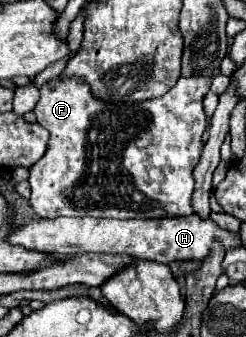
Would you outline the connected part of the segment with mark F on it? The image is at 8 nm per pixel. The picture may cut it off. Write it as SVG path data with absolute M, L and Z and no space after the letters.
M58 76L48 80L40 88L40 100L34 108L34 114L38 118L38 124L44 126L50 132L50 144L46 150L46 156L40 158L32 168L30 168L30 186L32 186L32 196L30 204L34 212L42 218L58 218L58 216L96 216L96 218L162 218L162 216L190 216L194 214L192 210L192 192L194 192L194 176L192 170L196 168L202 152L202 134L206 130L206 120L204 120L204 108L202 108L202 98L210 90L210 78L180 78L178 84L166 92L160 98L146 100L146 102L132 102L132 104L108 104L90 94L90 88L80 76Z

